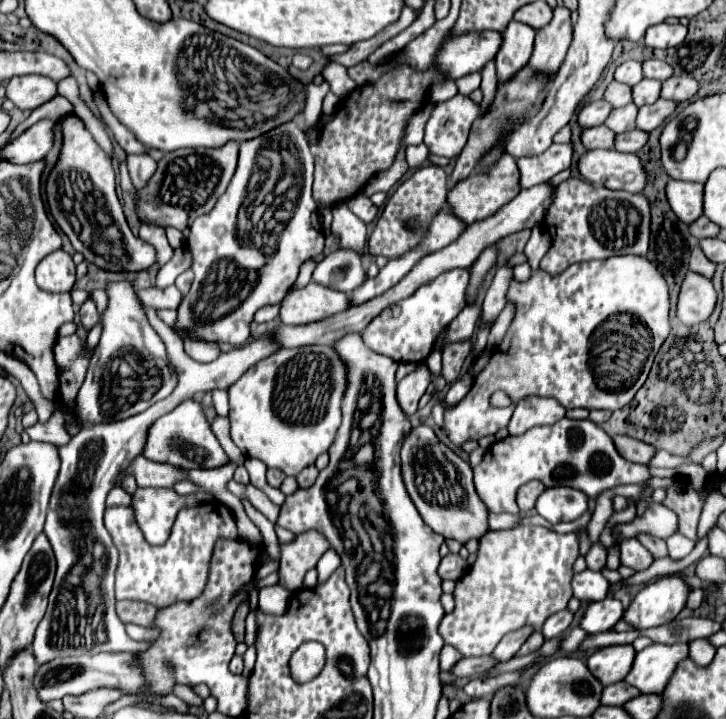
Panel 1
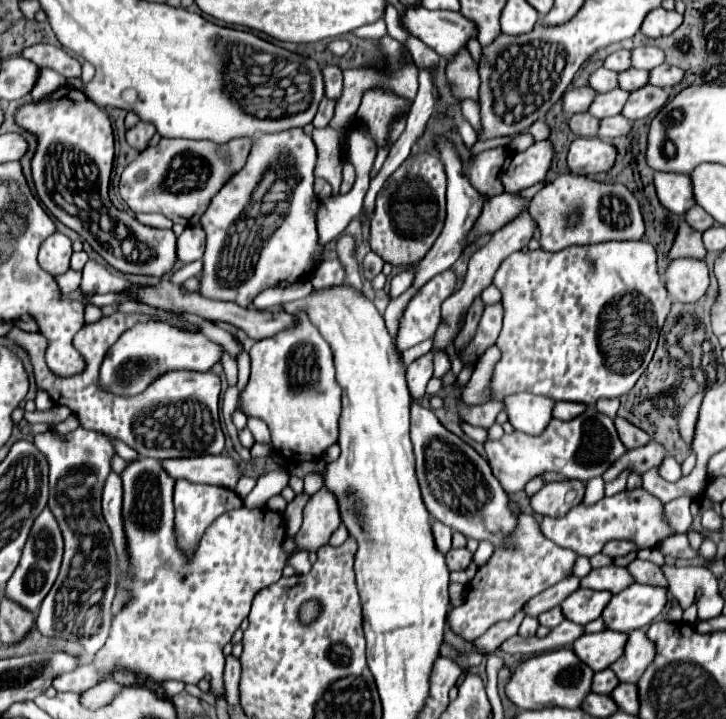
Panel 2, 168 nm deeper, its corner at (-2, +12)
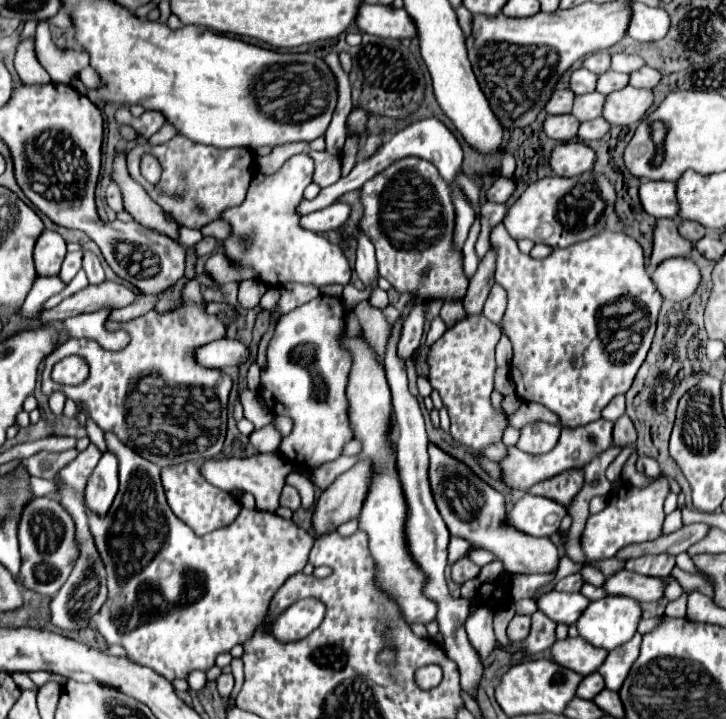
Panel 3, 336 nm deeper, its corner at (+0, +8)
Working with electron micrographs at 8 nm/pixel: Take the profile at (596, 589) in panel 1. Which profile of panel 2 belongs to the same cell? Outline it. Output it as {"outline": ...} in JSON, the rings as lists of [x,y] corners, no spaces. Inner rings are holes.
{"outline":[[[602,566],[592,570],[586,578],[580,580],[582,588],[590,588],[590,590],[608,590],[612,594],[624,590],[626,586],[634,584],[634,576],[628,572],[628,568],[622,566]]]}

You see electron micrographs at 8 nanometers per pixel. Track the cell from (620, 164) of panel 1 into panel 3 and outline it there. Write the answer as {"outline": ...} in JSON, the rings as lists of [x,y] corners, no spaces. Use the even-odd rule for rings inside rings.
{"outline":[[[584,142],[558,144],[550,158],[554,174],[564,176],[564,178],[580,176],[580,174],[592,170],[594,162],[596,162],[596,152],[590,146],[586,146]]]}

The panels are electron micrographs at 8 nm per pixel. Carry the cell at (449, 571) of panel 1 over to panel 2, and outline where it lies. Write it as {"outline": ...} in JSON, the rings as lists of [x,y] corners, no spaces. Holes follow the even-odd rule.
{"outline":[[[452,548],[446,554],[446,564],[450,568],[450,572],[454,570],[466,570],[472,562],[472,552],[468,548]]]}

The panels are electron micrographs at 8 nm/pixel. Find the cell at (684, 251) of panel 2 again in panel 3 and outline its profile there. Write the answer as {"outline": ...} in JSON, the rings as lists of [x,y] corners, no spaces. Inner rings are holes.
{"outline":[[[662,218],[656,224],[656,236],[654,236],[654,250],[650,258],[650,268],[656,268],[662,260],[676,258],[676,256],[690,256],[694,250],[694,244],[678,234],[678,226],[670,218]]]}

